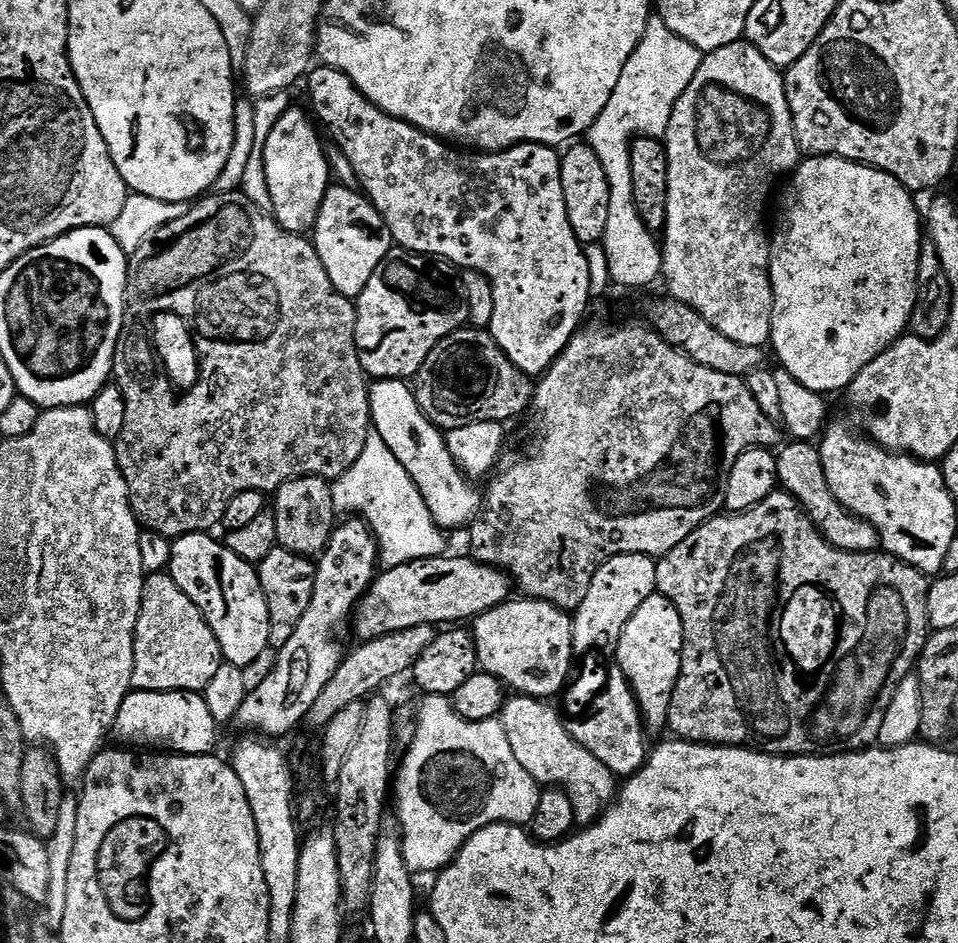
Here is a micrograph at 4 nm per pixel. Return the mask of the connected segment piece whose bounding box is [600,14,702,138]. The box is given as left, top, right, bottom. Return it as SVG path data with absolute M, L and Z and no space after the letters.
M654 14L648 20L646 34L642 34L642 42L638 42L634 54L630 54L622 78L618 78L618 86L614 86L614 94L610 94L610 102L606 102L600 120L620 136L667 137L674 106L678 98L682 98L686 86L694 82L701 59L701 52L693 44L686 42L686 38L678 38L664 19Z

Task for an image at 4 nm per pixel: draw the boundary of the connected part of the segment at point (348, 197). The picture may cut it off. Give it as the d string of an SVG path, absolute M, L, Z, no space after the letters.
M357 192L341 194L336 204L340 212L321 211L314 229L316 253L322 258L322 266L326 266L326 274L330 274L330 282L343 296L349 298L359 297L366 282L370 282L374 270L387 261L394 248L384 217L377 212L375 204Z

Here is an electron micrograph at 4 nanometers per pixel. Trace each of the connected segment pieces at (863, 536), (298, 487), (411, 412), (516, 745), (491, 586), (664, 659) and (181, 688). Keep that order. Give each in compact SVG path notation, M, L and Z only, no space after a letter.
M788 442L788 445L786 444L775 453L776 478L779 487L790 493L800 503L805 514L812 519L812 524L824 536L824 541L843 552L877 551L881 543L876 528L860 516L852 515L838 502L838 498L834 498L826 482L819 447L812 442Z
M298 476L276 489L274 499L277 545L299 556L319 557L338 524L338 513L332 501L329 481L323 480L321 476Z
M378 380L369 387L368 397L375 435L380 436L382 442L390 446L394 458L402 462L418 486L434 522L444 530L471 525L482 508L481 493L472 489L473 481L454 462L447 439L443 435L436 436L437 425L420 411L415 391L402 380Z
M523 694L505 699L502 709L504 733L514 758L522 762L522 770L535 778L537 784L555 786L566 792L572 800L577 821L587 826L603 813L609 801L617 795L618 780L611 770L598 762L598 758L594 758L594 754L590 754L590 750L574 739L569 725L563 724L559 714L548 704L551 703Z
M451 554L431 556L402 566L384 568L354 609L357 641L377 640L386 634L394 634L398 630L410 630L414 626L456 624L459 620L471 622L486 610L496 608L509 599L510 580L505 573L497 568L491 568L489 564L477 564L467 555L464 556L451 556Z
M659 594L646 598L646 602L634 610L630 622L626 622L622 630L620 641L614 645L615 663L624 671L624 677L632 685L644 727L649 733L668 728L672 691L680 677L683 649L682 618L676 607Z
M149 575L144 581L144 597L140 603L140 613L136 623L132 688L141 692L203 693L214 678L214 674L218 674L221 663L220 640L208 623L207 616L200 611L200 607L174 583L171 575Z

